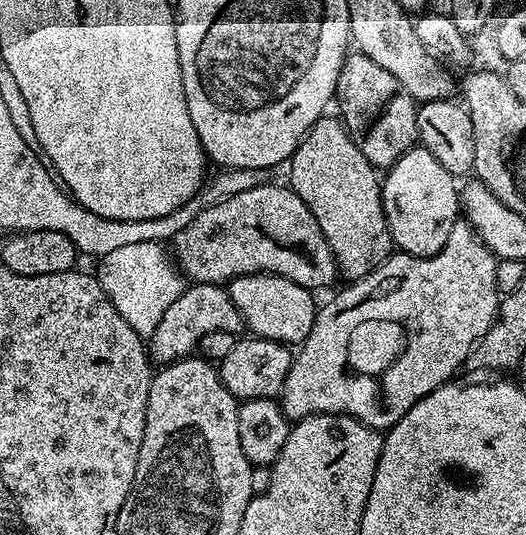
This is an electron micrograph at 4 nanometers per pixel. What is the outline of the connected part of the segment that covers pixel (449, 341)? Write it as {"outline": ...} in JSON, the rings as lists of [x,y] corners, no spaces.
{"outline":[[[457,220],[454,228],[450,228],[450,237],[447,238],[442,252],[438,252],[429,258],[419,258],[413,254],[403,252],[393,253],[374,272],[370,272],[365,278],[357,278],[345,290],[340,290],[328,303],[321,305],[316,312],[314,328],[310,328],[310,336],[305,342],[299,343],[292,359],[292,367],[286,376],[284,393],[282,395],[282,409],[289,420],[308,418],[312,414],[349,414],[362,424],[381,432],[392,429],[394,423],[402,420],[418,400],[422,400],[430,392],[434,392],[439,386],[444,385],[453,377],[452,374],[468,358],[468,353],[477,349],[480,339],[486,336],[486,332],[496,320],[496,314],[500,310],[502,301],[502,289],[496,279],[496,255],[486,248],[486,244],[476,235],[476,229],[466,220]]]}

